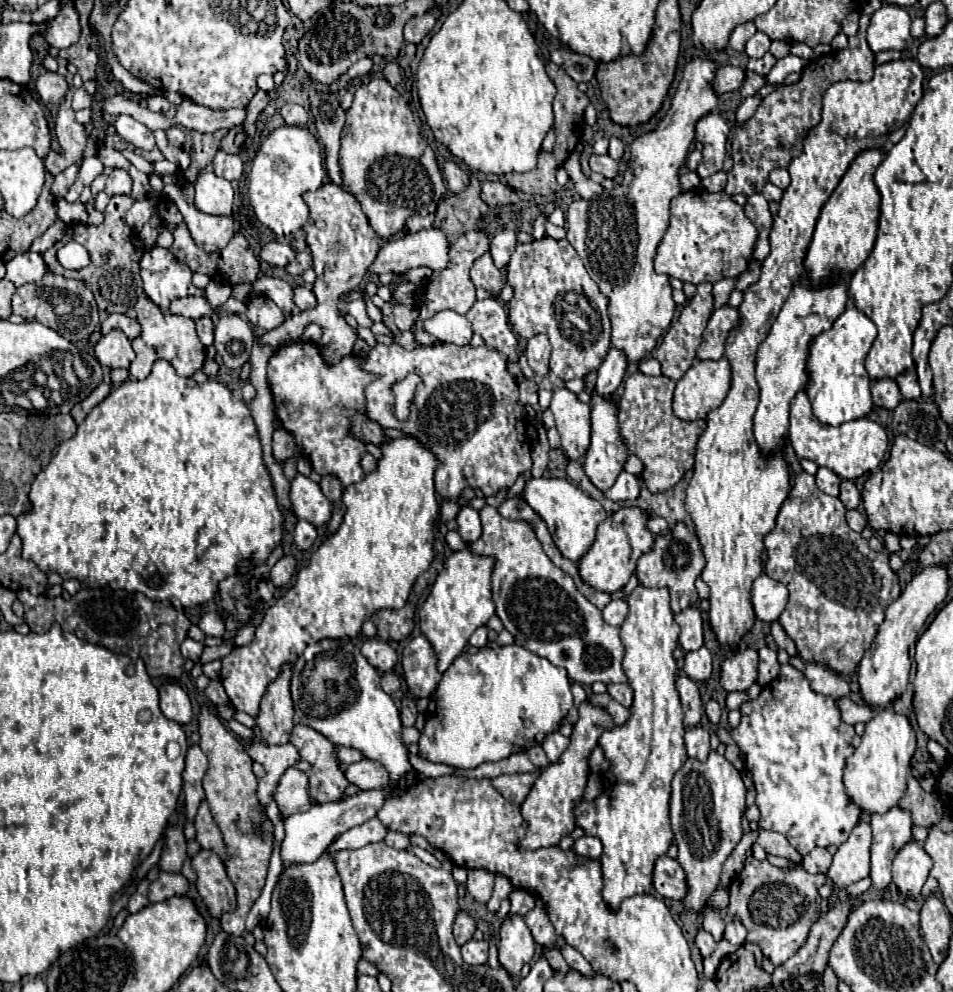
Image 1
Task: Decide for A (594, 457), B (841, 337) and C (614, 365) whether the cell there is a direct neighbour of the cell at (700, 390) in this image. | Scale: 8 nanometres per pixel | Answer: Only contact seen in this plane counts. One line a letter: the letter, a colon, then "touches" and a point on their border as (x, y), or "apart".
A: apart
B: apart
C: apart

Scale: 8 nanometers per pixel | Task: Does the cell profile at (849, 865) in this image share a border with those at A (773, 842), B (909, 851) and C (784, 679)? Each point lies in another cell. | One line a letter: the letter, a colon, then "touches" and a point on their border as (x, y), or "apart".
A: apart
B: apart
C: touches (849, 834)

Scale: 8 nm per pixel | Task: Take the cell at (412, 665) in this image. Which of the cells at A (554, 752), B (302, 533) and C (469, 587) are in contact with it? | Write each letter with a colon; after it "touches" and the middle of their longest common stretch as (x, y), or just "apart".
A: apart
B: apart
C: touches (433, 652)

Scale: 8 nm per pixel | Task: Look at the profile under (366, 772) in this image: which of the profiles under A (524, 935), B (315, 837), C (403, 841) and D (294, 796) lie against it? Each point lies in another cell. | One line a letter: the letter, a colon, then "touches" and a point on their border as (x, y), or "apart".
A: apart
B: touches (374, 789)
C: apart
D: apart

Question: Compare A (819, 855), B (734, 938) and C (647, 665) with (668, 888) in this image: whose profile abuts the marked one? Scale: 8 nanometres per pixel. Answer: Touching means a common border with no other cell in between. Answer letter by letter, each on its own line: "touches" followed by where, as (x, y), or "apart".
A: apart
B: apart
C: touches (653, 868)

